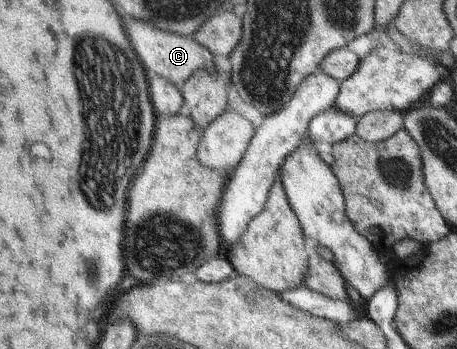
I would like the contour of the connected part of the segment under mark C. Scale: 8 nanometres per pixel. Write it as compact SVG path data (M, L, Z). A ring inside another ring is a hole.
M129 16L129 34L133 36L133 44L147 70L173 81L180 88L195 71L207 69L212 72L215 69L212 52L205 45L198 43L192 35L185 36L165 29L161 30L151 22L131 16Z

